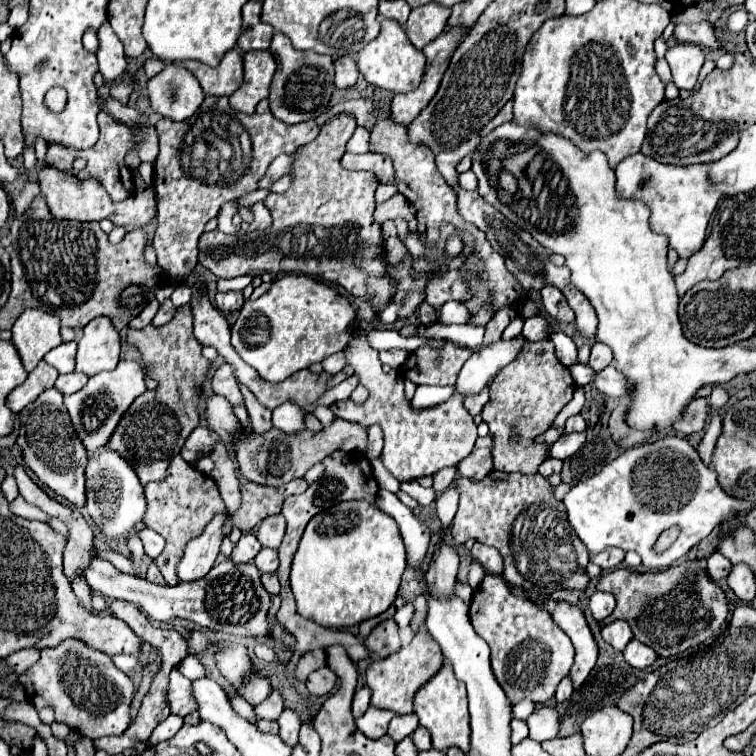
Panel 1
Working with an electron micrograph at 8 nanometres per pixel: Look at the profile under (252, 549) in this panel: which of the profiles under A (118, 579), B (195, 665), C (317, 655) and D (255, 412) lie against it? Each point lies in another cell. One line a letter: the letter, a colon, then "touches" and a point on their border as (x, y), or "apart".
A: touches (240, 563)
B: apart
C: apart
D: apart

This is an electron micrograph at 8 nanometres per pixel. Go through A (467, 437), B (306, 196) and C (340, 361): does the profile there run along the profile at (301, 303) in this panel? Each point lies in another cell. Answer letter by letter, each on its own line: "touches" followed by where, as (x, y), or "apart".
A: touches (348, 340)
B: touches (312, 277)
C: touches (331, 354)

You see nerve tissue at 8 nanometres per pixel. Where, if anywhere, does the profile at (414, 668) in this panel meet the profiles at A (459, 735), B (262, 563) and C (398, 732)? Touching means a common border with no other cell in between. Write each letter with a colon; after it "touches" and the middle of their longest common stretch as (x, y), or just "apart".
A: touches (425, 683)
B: apart
C: touches (405, 713)

